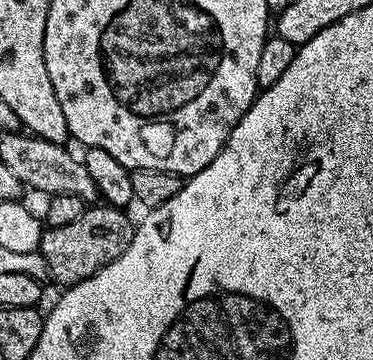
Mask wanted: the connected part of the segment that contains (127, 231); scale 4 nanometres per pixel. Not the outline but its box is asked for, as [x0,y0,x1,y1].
[39,205,136,289]

